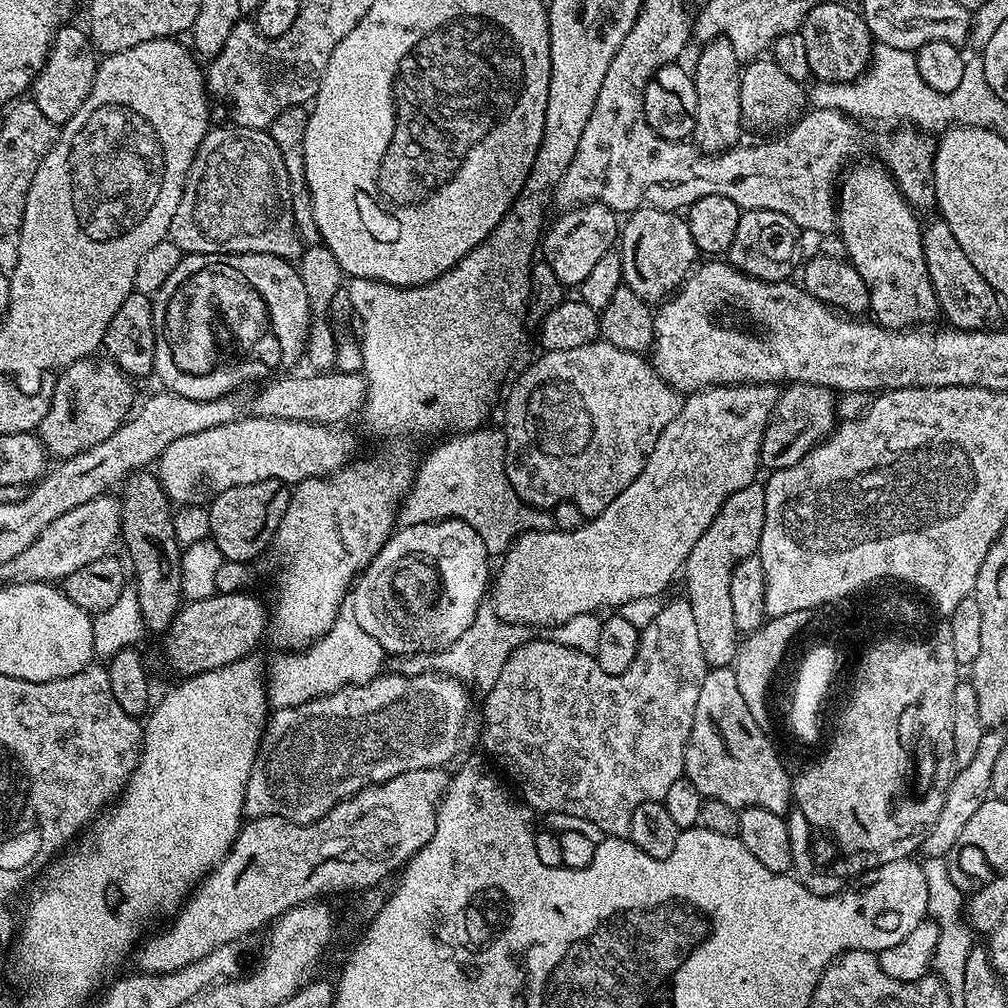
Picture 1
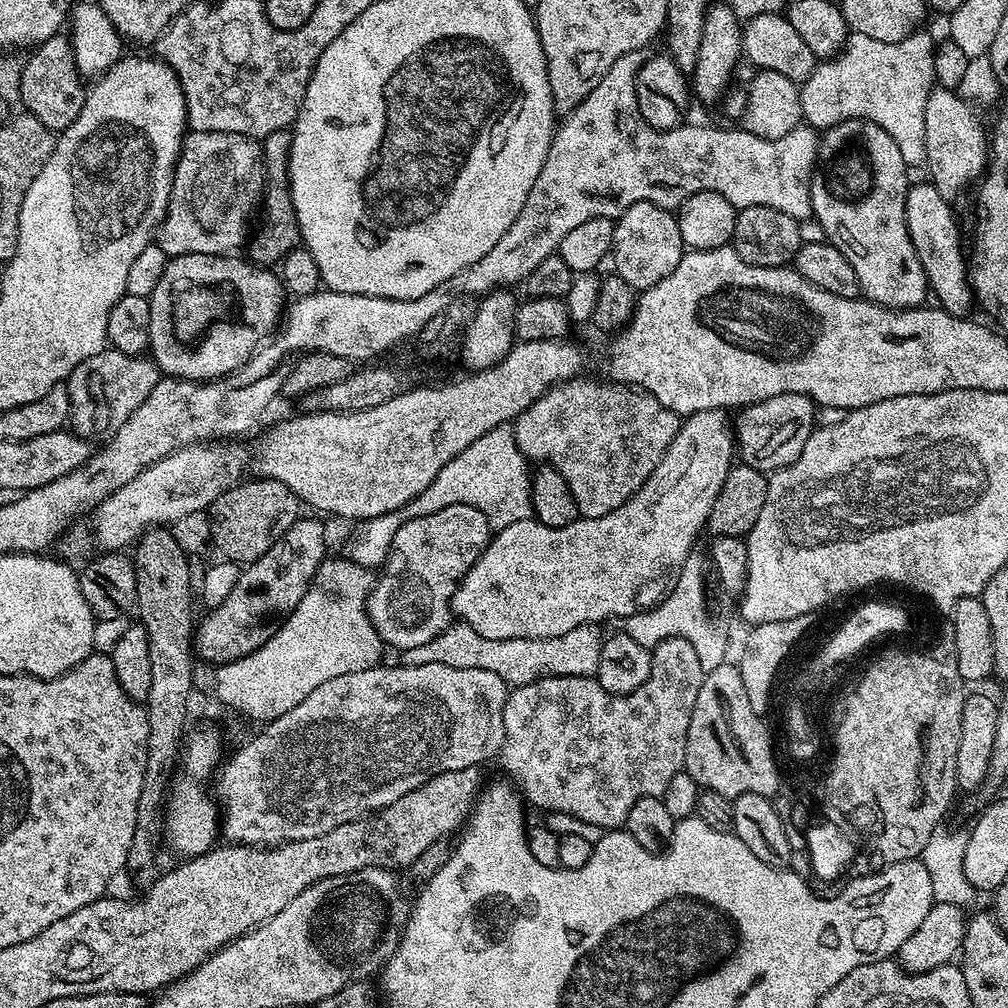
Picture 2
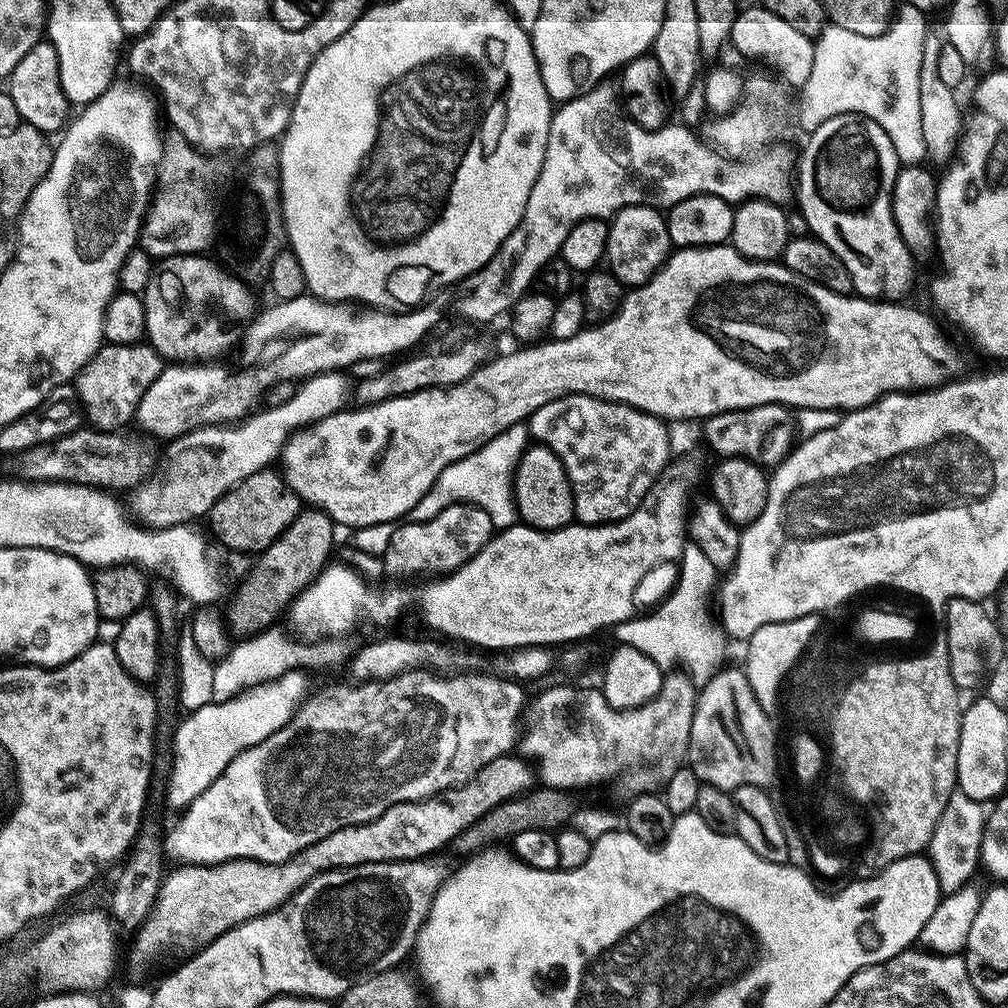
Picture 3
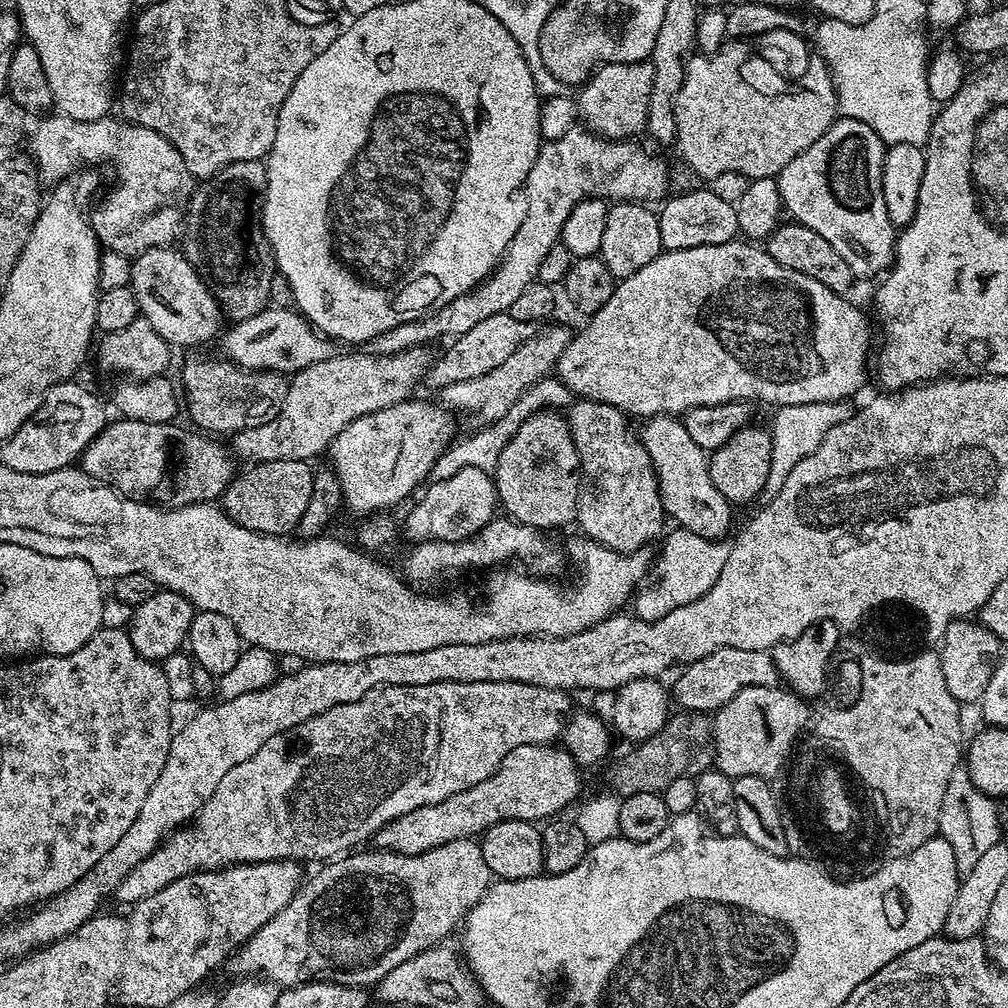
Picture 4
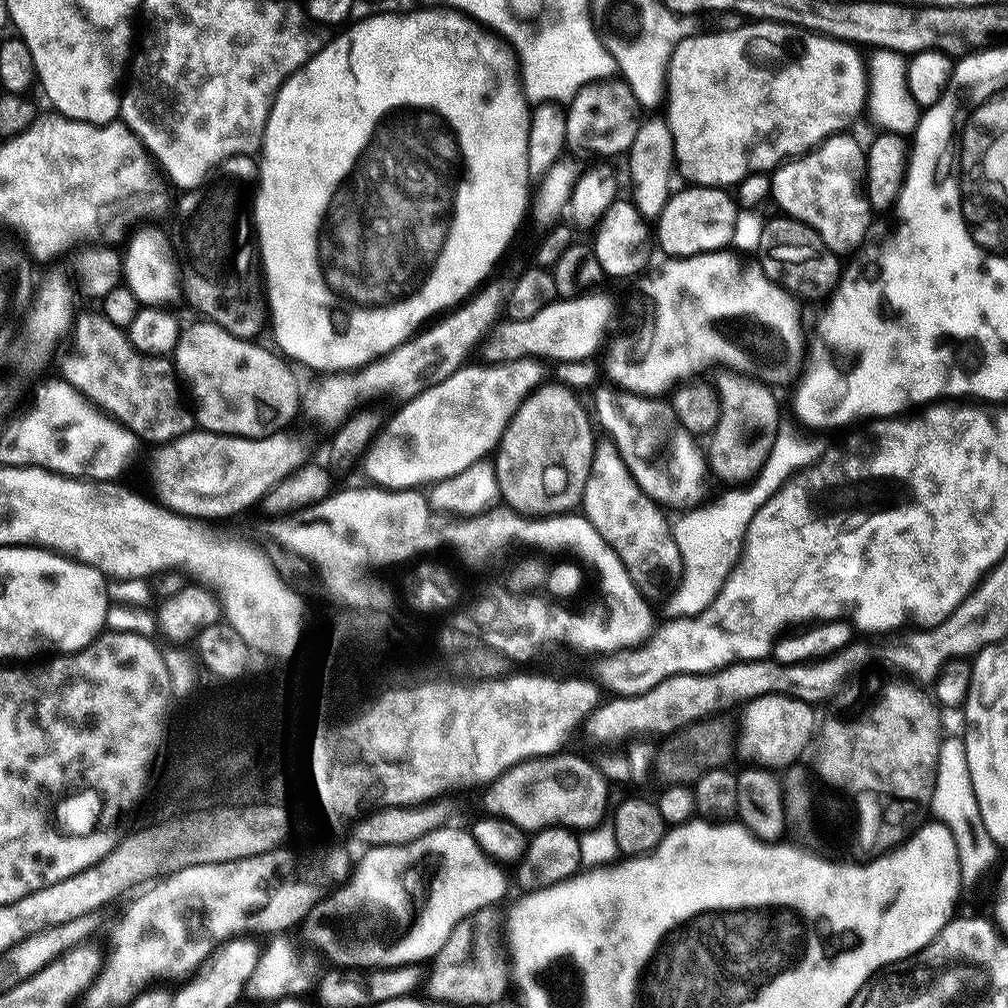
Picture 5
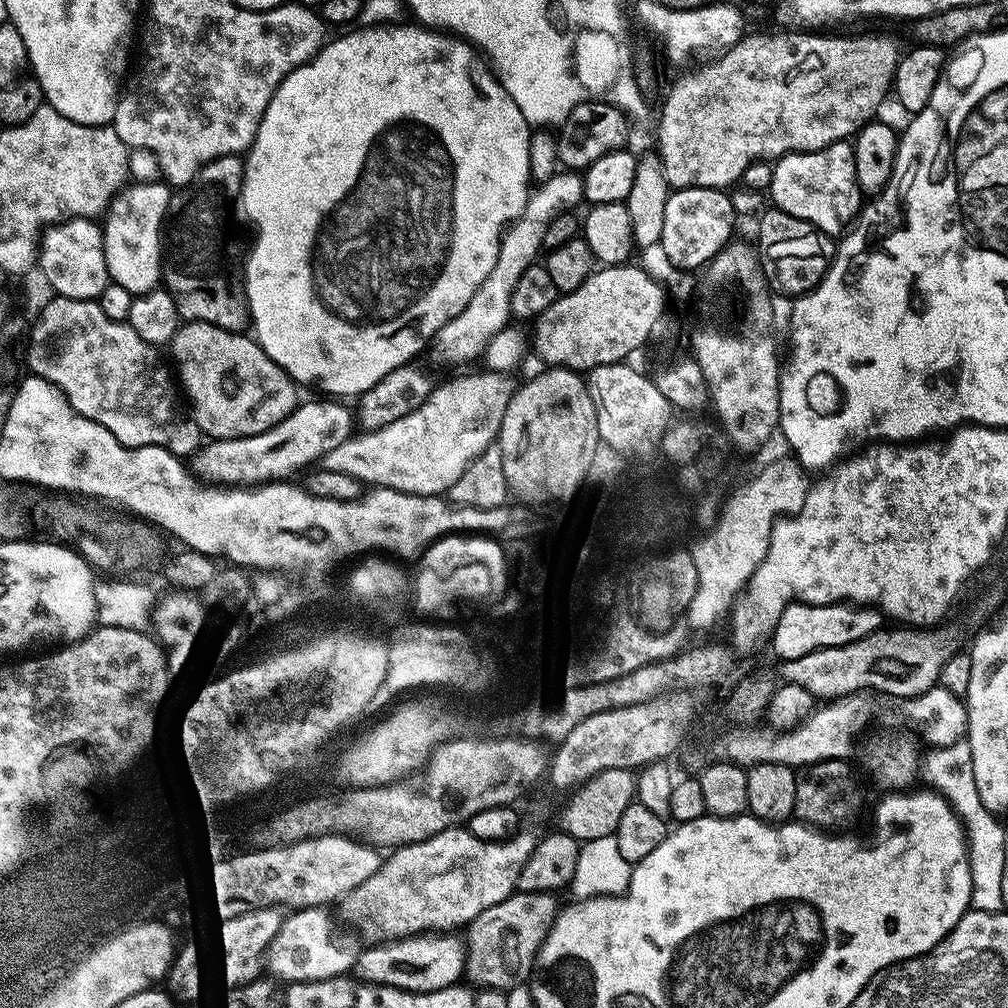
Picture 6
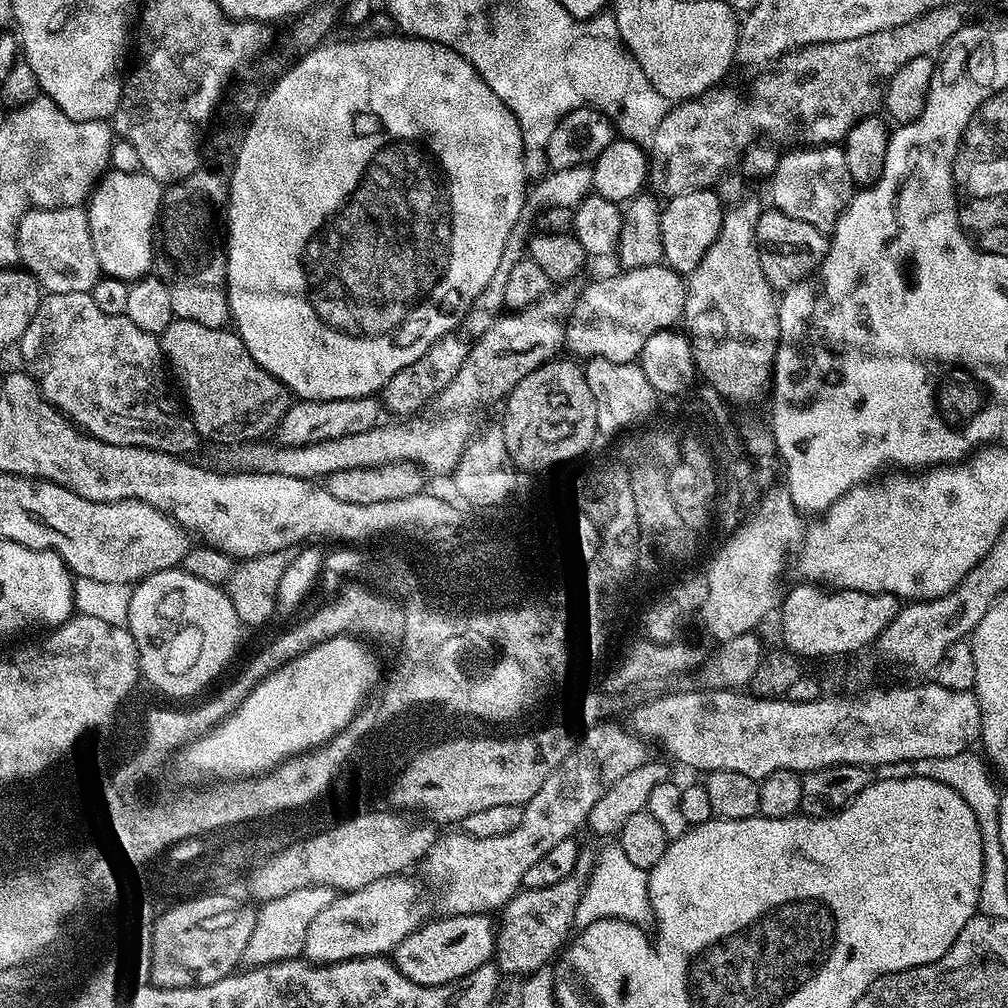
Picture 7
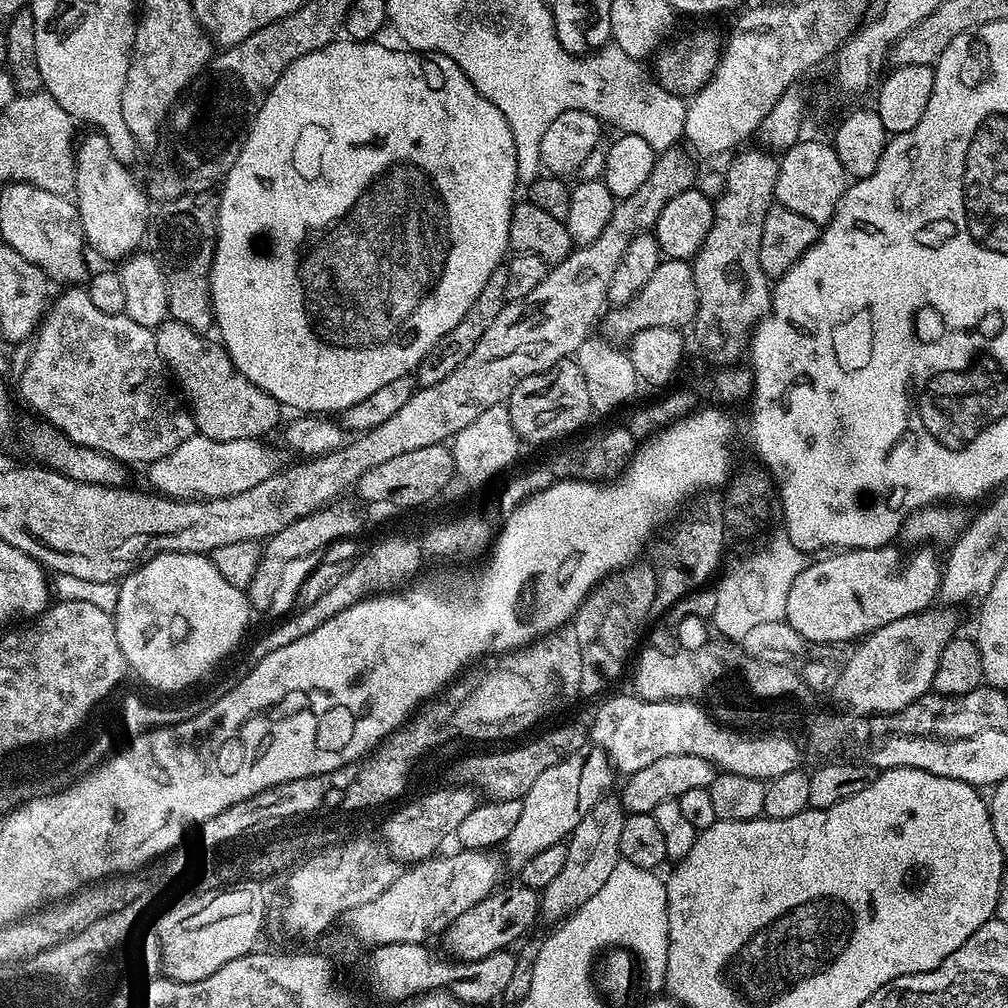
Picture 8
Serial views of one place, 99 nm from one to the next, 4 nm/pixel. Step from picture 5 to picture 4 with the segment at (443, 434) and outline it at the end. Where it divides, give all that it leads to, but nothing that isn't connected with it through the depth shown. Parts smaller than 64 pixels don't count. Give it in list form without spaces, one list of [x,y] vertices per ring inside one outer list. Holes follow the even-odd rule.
[[[551,324],[544,326],[549,328],[541,327],[530,338],[526,338],[526,342],[522,342],[522,346],[518,346],[518,350],[514,350],[514,354],[510,354],[510,358],[506,358],[502,366],[494,366],[490,374],[482,374],[482,378],[470,378],[470,382],[458,382],[454,386],[443,388],[443,403],[457,413],[481,416],[485,425],[502,418],[527,388],[545,379],[555,369],[558,358],[562,356],[562,350],[570,346],[573,329],[568,329],[564,324]]]

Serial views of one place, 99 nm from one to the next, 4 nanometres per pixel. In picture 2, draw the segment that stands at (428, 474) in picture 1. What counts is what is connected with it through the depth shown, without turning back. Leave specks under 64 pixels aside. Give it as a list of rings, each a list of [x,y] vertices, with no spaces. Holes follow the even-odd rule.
[[[501,426],[482,434],[478,442],[470,442],[462,454],[458,454],[442,470],[438,470],[438,478],[422,490],[406,506],[396,512],[382,514],[373,520],[365,520],[342,549],[343,555],[349,560],[356,560],[359,564],[373,570],[379,569],[387,560],[394,534],[407,520],[413,520],[426,514],[434,514],[446,506],[465,504],[482,510],[489,525],[499,530],[510,526],[514,522],[533,519],[532,515],[532,486],[530,483],[530,464],[516,444],[516,433],[511,427]]]

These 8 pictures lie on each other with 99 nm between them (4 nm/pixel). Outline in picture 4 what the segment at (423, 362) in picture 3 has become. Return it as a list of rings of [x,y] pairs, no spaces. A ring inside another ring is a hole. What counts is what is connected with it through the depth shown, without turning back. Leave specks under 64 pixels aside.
[[[509,312],[493,314],[491,318],[485,318],[483,322],[477,322],[472,329],[466,330],[466,334],[455,337],[452,344],[439,357],[435,357],[434,363],[429,369],[426,384],[436,390],[443,390],[446,386],[454,386],[458,382],[470,382],[470,378],[482,378],[482,374],[490,374],[494,366],[502,366],[526,338],[530,338],[537,332],[535,324],[518,322]]]

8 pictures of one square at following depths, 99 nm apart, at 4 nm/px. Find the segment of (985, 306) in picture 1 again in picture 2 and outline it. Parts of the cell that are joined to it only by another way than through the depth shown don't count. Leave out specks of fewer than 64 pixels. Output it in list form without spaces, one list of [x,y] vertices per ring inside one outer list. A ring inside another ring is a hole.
[[[913,183],[906,194],[906,226],[910,230],[910,242],[914,242],[914,250],[918,254],[918,262],[922,262],[922,270],[928,279],[931,295],[936,296],[935,303],[945,312],[955,316],[967,317],[974,308],[974,293],[970,283],[970,264],[966,259],[966,248],[960,245],[960,228],[952,217],[953,205],[942,194],[938,194],[935,184]]]

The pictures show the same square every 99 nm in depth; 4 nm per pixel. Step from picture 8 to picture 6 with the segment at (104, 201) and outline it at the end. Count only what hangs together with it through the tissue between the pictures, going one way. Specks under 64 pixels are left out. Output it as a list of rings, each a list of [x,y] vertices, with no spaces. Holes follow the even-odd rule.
[[[159,183],[129,187],[112,201],[102,220],[106,266],[111,283],[126,286],[126,290],[133,294],[153,291],[162,280],[162,225],[173,189],[167,183]]]

